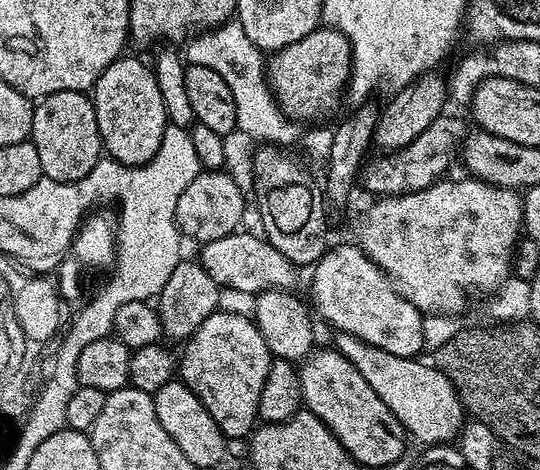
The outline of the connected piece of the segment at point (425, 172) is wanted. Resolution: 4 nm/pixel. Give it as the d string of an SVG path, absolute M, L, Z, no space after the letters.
M443 114L415 142L403 146L398 152L378 155L378 160L370 159L364 165L359 176L360 187L363 186L369 192L374 192L374 197L384 198L386 196L402 196L404 192L418 192L427 186L437 183L446 175L449 163L453 155L462 151L462 144L467 135L465 124L457 116Z

